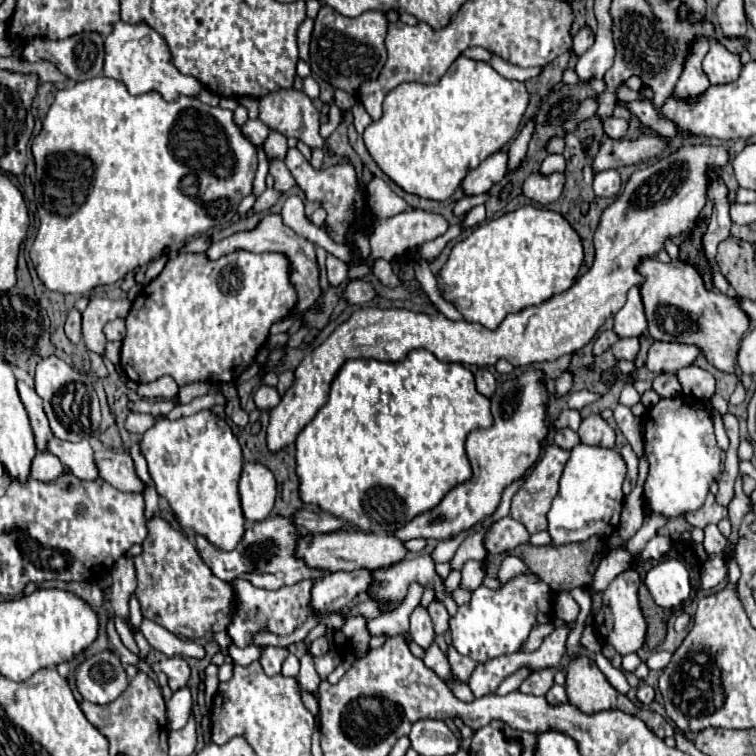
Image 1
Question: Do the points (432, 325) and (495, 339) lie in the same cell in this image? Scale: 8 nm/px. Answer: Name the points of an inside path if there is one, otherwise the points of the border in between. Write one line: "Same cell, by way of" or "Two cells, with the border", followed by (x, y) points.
Same cell, by way of (456, 328)

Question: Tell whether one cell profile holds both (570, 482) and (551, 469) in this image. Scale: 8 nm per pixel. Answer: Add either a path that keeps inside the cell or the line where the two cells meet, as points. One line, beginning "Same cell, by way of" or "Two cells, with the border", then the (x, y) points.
Two cells, with the border (546, 531), (548, 528), (546, 513), (551, 509), (553, 498), (558, 494), (559, 480), (561, 479), (565, 464), (569, 460), (570, 451)

